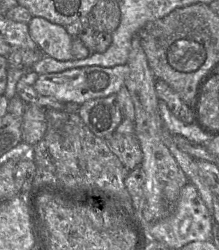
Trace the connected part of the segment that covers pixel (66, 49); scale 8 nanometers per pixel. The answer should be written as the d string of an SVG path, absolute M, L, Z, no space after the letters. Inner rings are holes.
M33 16L28 23L28 29L31 38L43 54L59 61L73 59L72 37L65 27L42 17Z

